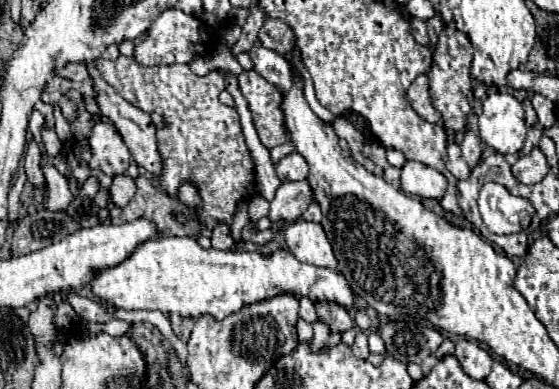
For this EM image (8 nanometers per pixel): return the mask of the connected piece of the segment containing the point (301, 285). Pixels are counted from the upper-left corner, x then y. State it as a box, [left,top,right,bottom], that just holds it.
[92,237,354,321]

